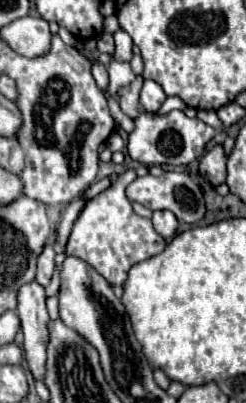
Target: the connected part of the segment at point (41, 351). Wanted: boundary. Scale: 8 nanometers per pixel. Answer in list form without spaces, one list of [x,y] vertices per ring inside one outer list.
[[[29,282],[27,286],[21,286],[17,300],[17,314],[21,318],[21,328],[25,336],[25,360],[33,380],[43,382],[49,342],[49,312],[45,308],[45,290],[37,282]]]

